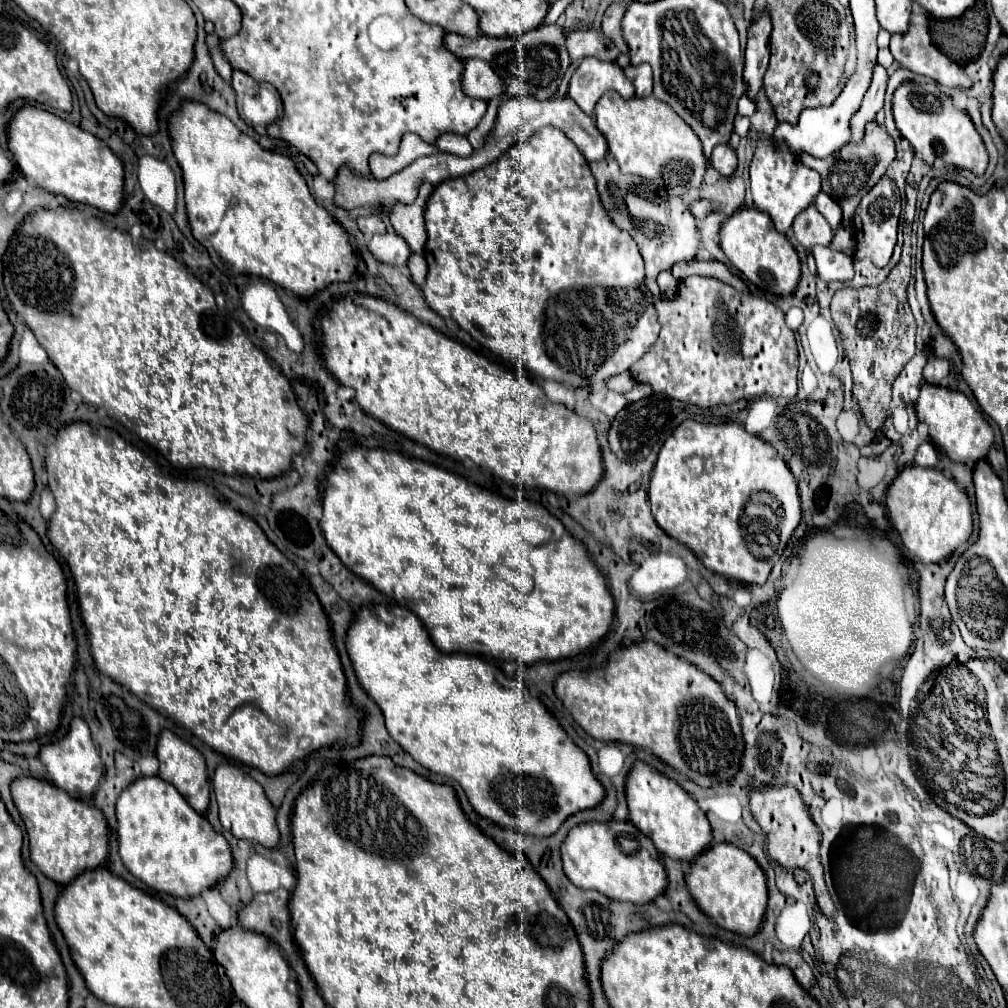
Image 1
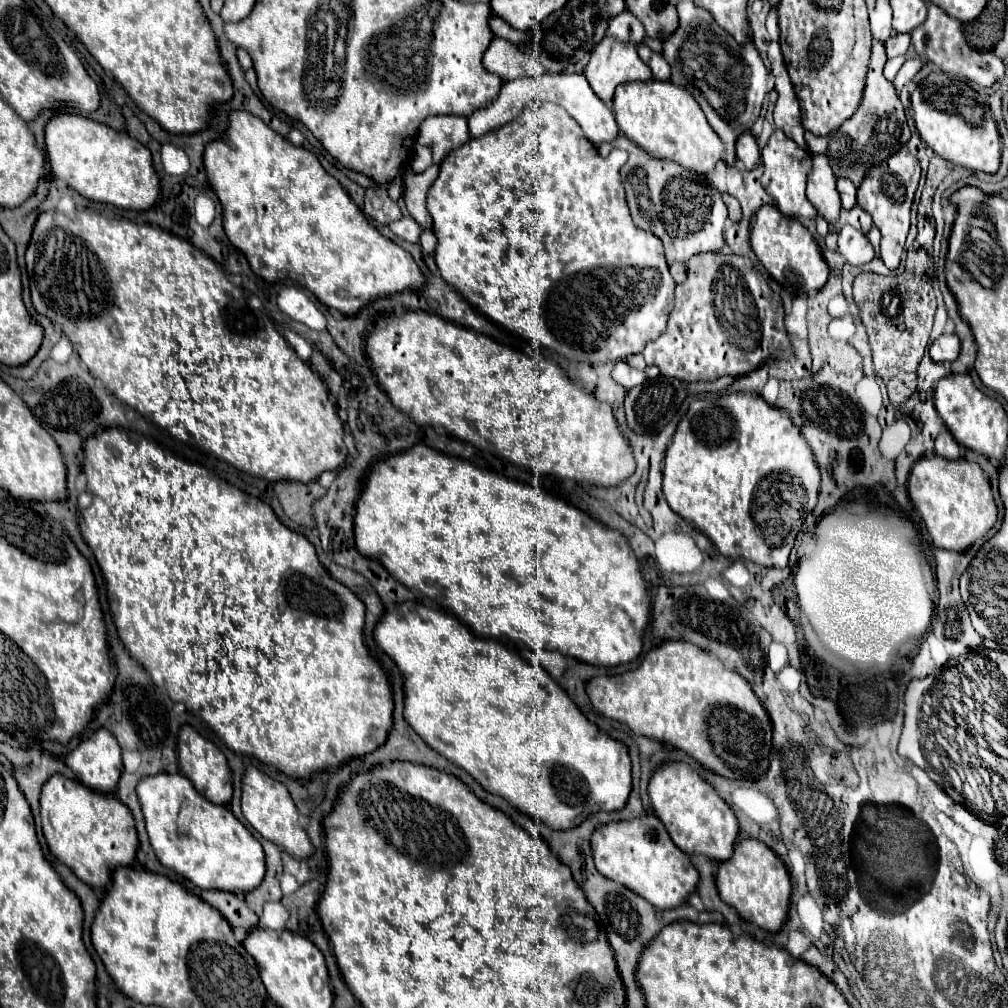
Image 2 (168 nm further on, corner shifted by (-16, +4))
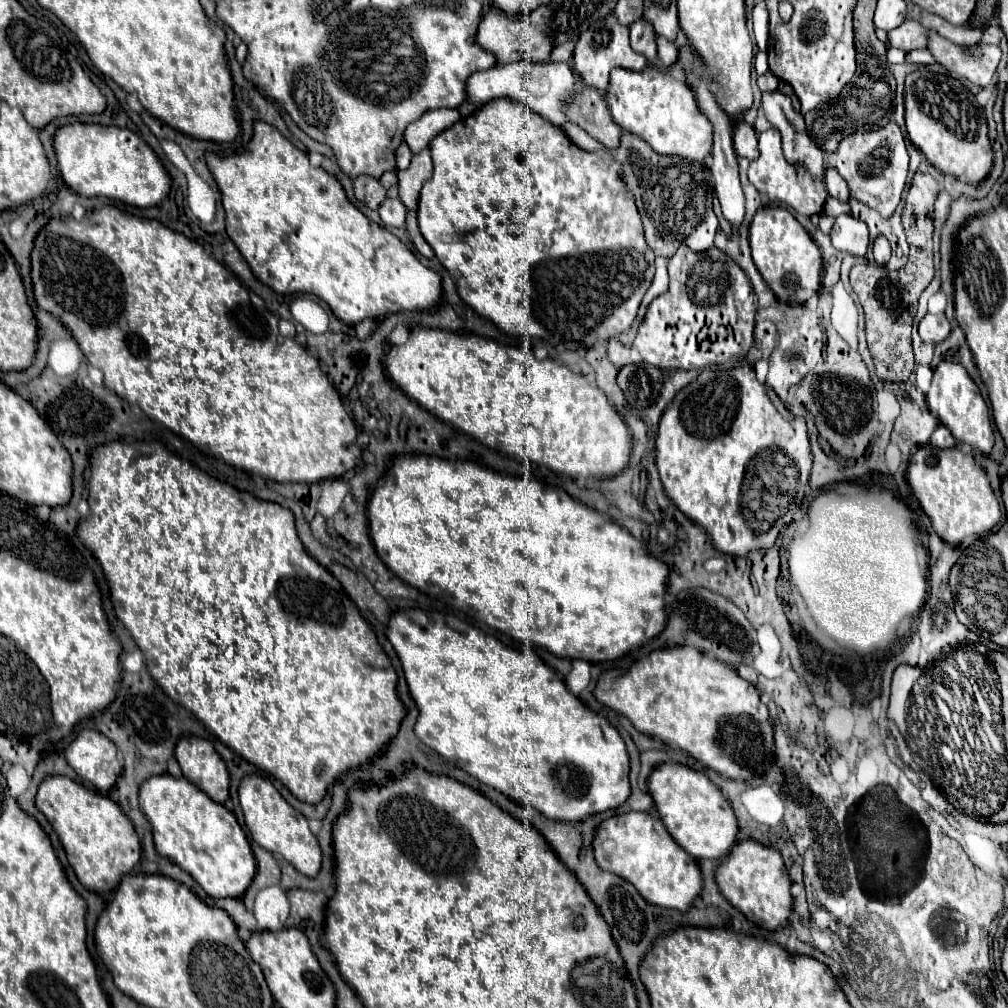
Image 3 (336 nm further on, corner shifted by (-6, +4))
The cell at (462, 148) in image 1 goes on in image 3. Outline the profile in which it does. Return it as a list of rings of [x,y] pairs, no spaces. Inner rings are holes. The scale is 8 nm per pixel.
[[[450,108],[428,110],[418,120],[414,120],[410,126],[406,126],[404,140],[408,148],[416,154],[422,148],[426,148],[434,136],[438,136],[440,132],[444,132],[448,126],[452,126],[458,120],[460,120],[458,110],[450,110]]]

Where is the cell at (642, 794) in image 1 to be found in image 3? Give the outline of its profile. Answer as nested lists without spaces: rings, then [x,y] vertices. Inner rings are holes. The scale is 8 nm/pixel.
[[[666,762],[652,772],[652,776],[648,778],[648,788],[650,794],[654,796],[660,820],[664,822],[668,832],[674,834],[674,840],[692,858],[720,860],[732,850],[738,834],[738,822],[734,810],[730,802],[722,796],[720,788],[702,772],[690,770],[682,764]]]

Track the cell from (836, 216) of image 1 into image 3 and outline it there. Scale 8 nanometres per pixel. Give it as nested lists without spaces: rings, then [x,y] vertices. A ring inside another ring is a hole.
[[[828,166],[826,172],[824,172],[824,182],[826,182],[826,190],[832,198],[840,200],[840,202],[848,202],[850,194],[848,194],[848,186],[846,186],[846,180],[836,172],[836,168]]]

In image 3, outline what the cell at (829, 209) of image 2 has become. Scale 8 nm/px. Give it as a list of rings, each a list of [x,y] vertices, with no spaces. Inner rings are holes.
[[[778,90],[764,92],[762,106],[764,106],[768,122],[774,128],[778,128],[782,134],[782,148],[784,148],[786,160],[790,164],[806,166],[816,178],[824,178],[824,166],[822,166],[824,152],[808,136],[804,118],[800,112],[792,108],[790,98]]]

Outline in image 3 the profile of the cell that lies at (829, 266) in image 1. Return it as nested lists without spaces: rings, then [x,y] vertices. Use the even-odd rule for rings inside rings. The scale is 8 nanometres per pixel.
[[[840,214],[836,218],[830,238],[836,250],[852,254],[852,256],[864,256],[870,242],[866,222],[854,218],[852,214]]]

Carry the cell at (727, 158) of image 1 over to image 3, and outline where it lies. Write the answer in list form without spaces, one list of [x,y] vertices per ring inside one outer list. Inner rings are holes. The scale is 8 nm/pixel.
[[[740,122],[734,130],[734,150],[738,156],[744,156],[748,160],[758,158],[758,136],[754,126]]]

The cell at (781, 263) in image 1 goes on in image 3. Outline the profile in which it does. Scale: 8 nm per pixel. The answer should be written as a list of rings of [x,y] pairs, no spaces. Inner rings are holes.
[[[780,206],[758,208],[750,224],[750,248],[752,258],[770,290],[784,304],[804,304],[812,294],[820,290],[822,278],[822,254],[816,240],[802,228],[802,224]]]

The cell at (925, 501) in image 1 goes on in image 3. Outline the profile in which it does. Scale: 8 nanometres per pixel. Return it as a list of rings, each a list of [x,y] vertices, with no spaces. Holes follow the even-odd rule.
[[[930,444],[918,448],[908,464],[908,484],[936,534],[950,546],[960,544],[966,536],[990,532],[1000,520],[1000,504],[984,468],[958,446],[952,450],[942,450]]]

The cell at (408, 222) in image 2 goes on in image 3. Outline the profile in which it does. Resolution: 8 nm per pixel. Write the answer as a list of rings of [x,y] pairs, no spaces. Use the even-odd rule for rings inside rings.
[[[384,198],[382,206],[378,208],[380,218],[384,226],[394,226],[394,228],[404,228],[406,222],[406,206],[402,206],[400,198]]]

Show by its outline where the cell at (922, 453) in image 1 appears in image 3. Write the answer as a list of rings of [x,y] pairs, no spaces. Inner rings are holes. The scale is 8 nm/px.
[[[940,424],[940,426],[934,430],[934,434],[932,434],[932,438],[930,438],[930,444],[936,446],[936,448],[952,448],[952,446],[956,444],[956,440],[954,440],[954,436],[950,434],[950,430]]]

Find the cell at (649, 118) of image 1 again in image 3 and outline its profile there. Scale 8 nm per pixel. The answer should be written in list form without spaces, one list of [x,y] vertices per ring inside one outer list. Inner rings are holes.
[[[646,66],[642,72],[614,68],[610,74],[610,86],[606,102],[612,118],[624,132],[632,132],[646,140],[658,154],[676,154],[688,160],[704,160],[712,150],[712,126],[710,120],[698,110],[694,90],[676,80],[668,70]]]

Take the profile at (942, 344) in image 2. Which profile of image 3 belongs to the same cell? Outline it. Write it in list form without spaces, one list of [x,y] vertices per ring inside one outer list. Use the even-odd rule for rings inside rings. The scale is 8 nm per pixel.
[[[942,312],[940,314],[926,314],[920,320],[918,330],[920,330],[922,340],[938,344],[938,342],[942,342],[950,334],[950,322],[946,320],[946,316]]]

